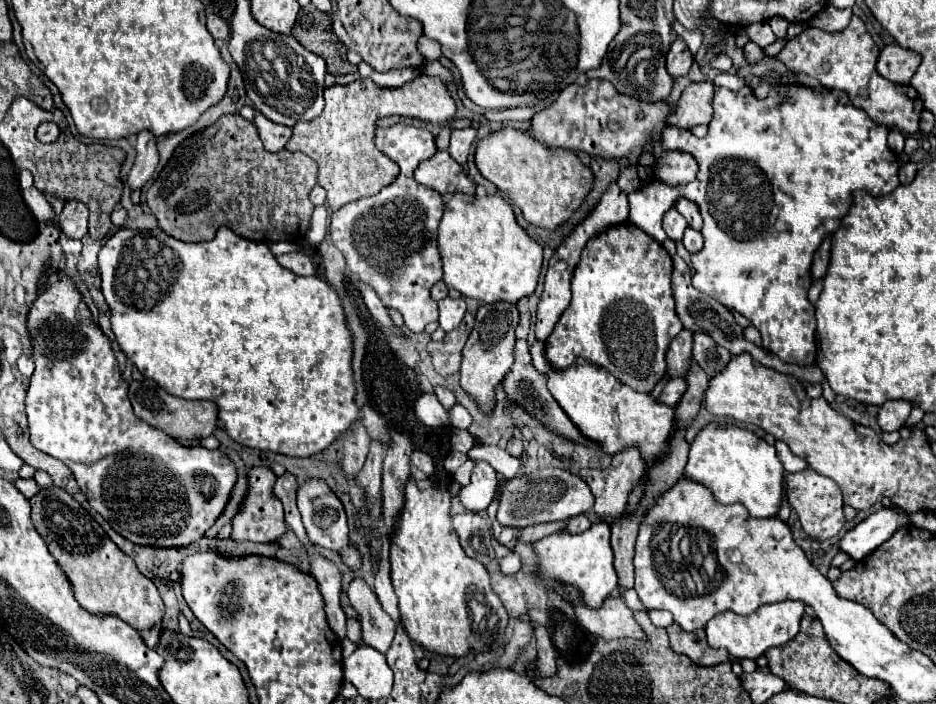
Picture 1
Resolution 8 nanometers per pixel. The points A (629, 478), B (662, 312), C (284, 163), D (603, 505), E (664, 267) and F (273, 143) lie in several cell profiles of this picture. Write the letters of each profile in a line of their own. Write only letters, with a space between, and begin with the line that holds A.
A D
B E
C
F

